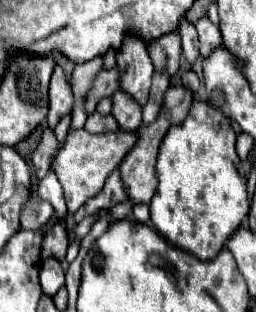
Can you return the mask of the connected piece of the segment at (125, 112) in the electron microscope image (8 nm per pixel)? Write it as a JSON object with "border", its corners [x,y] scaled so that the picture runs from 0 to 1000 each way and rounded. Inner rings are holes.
{"border":[[[484,292],[438,304],[438,369],[484,420],[523,420],[555,394],[547,343]]]}

